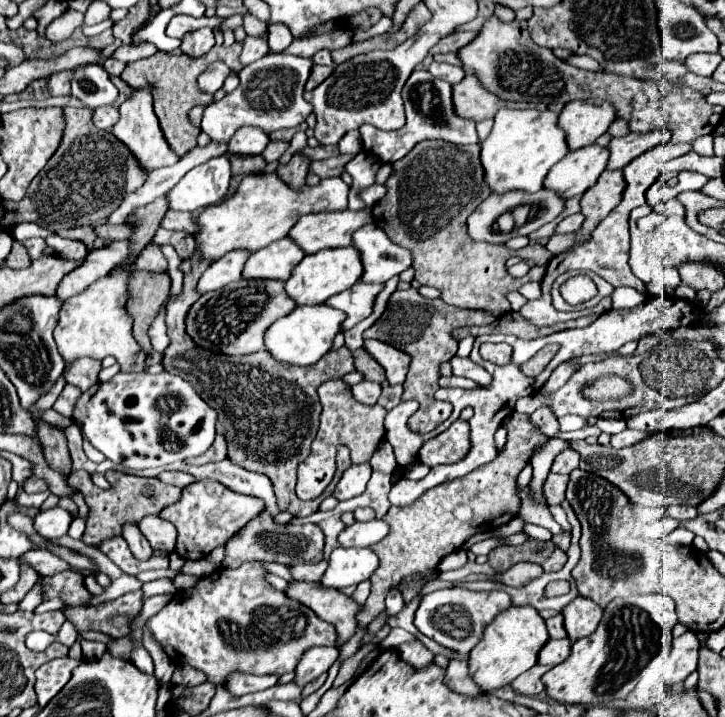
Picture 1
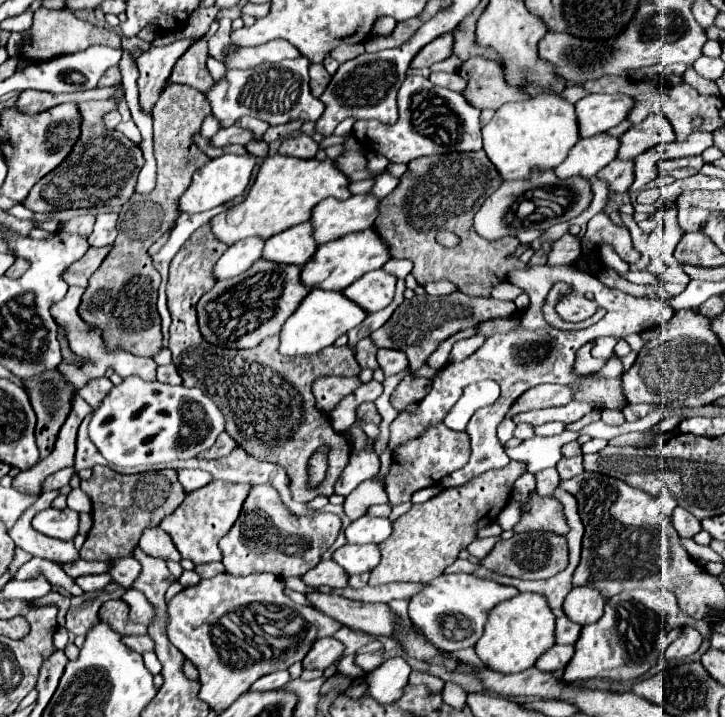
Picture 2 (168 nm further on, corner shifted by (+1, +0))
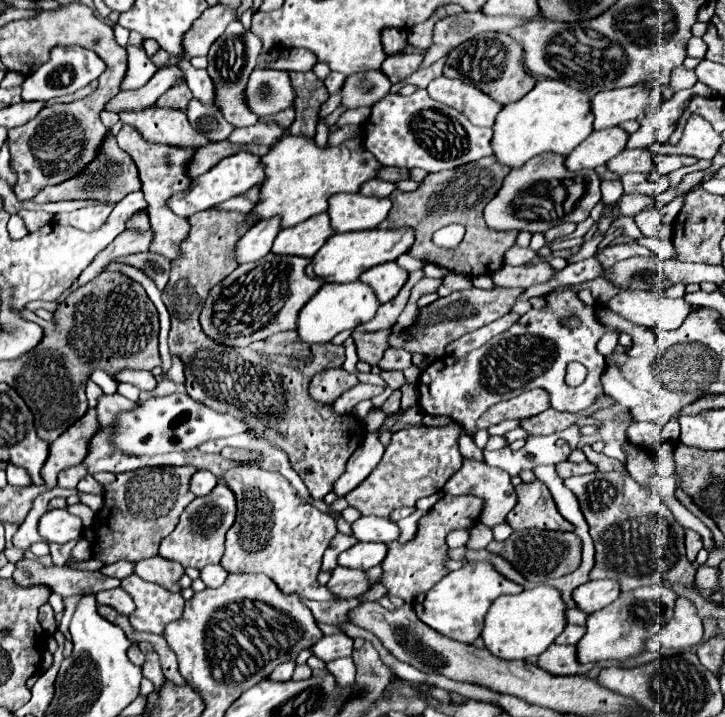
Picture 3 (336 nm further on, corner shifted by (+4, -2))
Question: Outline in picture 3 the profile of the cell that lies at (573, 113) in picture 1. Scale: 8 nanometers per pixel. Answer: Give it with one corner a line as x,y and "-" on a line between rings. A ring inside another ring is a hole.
641,84
599,92
591,100
591,112
595,116
593,130
619,126
625,120
643,116
647,102
647,90

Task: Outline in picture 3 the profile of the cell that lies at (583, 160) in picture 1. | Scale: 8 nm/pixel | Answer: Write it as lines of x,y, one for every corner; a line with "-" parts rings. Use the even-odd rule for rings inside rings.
605,128
601,132
591,132
567,158
565,166
569,170
593,170
615,158
627,144
627,132
623,128

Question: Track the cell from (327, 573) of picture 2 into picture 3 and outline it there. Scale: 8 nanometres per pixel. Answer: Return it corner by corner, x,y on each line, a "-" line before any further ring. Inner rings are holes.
337,566
331,572
331,578
327,582
327,588
333,594
337,594
339,598
345,600
345,598
355,598
355,596
363,594
369,588
369,582
367,582
367,578
365,578
363,572

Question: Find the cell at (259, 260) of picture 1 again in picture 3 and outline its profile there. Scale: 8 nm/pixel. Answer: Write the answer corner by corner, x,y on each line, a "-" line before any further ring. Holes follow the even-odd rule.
323,212
297,226
281,230
273,242
271,252
313,258
331,234
333,234
333,230
329,226
329,218

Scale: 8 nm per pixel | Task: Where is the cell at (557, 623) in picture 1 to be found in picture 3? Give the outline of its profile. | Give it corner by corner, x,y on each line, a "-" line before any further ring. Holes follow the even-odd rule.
567,624
565,630
557,636
555,644
577,644
581,640
581,636
585,634
585,626
577,626
577,624

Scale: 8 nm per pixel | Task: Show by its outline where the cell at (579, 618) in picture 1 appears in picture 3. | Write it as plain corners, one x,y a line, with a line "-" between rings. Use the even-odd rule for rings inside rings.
597,580
597,582
585,582
579,588
575,588
573,600
581,612
593,614
609,606
613,600
617,600
619,594
621,590
615,580

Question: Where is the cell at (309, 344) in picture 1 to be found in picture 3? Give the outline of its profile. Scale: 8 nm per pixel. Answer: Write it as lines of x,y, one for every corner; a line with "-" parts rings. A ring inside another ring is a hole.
359,280
349,284
323,284
321,292
317,292
317,296
313,296
313,300
309,300
309,304
305,304
305,308
301,308
299,312
297,318
299,340
305,344
331,342
339,332
353,330
355,326
369,322
375,316
377,308
379,304
377,298
373,296
373,290
367,284
361,284

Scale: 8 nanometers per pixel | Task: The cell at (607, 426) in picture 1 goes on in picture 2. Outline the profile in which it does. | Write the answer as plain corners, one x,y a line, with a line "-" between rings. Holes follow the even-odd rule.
552,422
552,424
542,424
542,426
536,426
536,428
534,428
534,432
536,432
536,436
554,436
554,434
560,434
564,428
566,428
566,424

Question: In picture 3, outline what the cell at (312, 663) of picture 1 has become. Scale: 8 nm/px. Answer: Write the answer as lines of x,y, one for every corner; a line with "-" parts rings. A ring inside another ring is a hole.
333,634
323,636
313,648
313,656
317,656
323,662
331,662
343,656
351,656
353,652
353,640
347,634

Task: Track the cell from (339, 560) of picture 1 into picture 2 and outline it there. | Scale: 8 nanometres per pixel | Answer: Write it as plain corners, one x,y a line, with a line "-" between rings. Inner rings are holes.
344,544
332,554
332,560
340,564
350,576
354,576
354,574
374,570
380,562
380,550
378,546
372,546
372,544
362,544
362,546

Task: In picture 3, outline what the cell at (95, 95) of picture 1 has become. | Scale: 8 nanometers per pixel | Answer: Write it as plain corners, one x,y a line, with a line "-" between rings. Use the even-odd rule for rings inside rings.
71,46
71,48
55,48
51,52
49,62
45,62
37,72
29,74
23,82
23,100
51,100
57,96
73,94
79,88
85,88
89,82
97,80
105,70
105,62
91,50
81,48
81,46

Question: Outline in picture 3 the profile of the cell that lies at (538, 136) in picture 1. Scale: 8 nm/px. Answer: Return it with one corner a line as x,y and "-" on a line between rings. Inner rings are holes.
543,80
521,100
507,104
495,118
491,150
499,164
511,170
521,168
531,158
553,152
569,156
593,132
593,114
589,112
589,94
569,88
561,80

